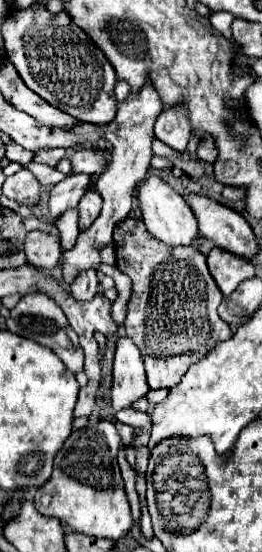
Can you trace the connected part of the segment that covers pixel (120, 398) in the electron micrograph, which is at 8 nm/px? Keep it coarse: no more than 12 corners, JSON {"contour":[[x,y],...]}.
{"contour":[[117,337],[111,405],[131,407],[149,391],[143,359],[129,337]]}

